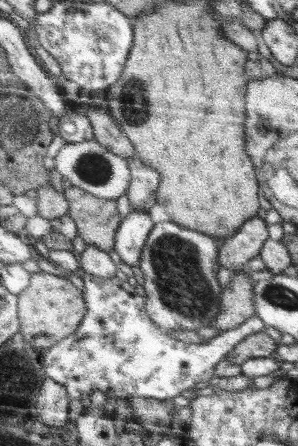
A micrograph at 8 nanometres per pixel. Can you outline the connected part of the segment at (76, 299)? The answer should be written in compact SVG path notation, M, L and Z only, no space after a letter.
M33 273L31 285L19 297L21 332L36 348L51 349L60 341L77 333L88 316L88 301L84 290L76 287L69 279L53 273Z

